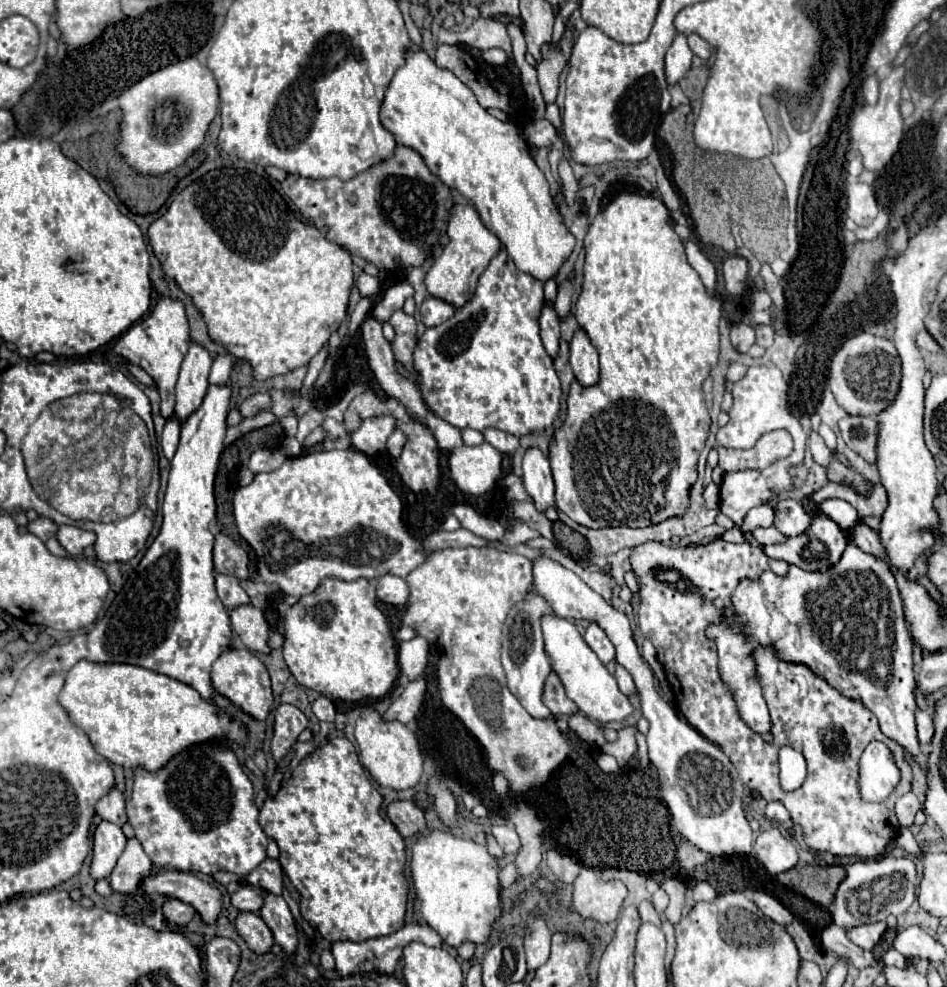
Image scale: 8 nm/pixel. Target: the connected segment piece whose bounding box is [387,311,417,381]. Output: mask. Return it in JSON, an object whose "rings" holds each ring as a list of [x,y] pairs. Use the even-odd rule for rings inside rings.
{"rings":[[[395,311],[389,321],[387,321],[393,329],[395,329],[395,341],[391,343],[393,347],[393,353],[395,353],[395,359],[401,361],[409,373],[411,373],[411,379],[415,381],[415,371],[411,371],[411,351],[417,343],[415,339],[415,331],[417,331],[417,323],[411,315],[407,315],[405,311]]]}

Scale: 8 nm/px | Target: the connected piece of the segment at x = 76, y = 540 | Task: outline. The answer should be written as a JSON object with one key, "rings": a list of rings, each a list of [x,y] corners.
{"rings":[[[61,525],[57,541],[67,549],[69,555],[79,555],[87,545],[95,543],[95,533],[87,529],[71,529],[71,525]]]}

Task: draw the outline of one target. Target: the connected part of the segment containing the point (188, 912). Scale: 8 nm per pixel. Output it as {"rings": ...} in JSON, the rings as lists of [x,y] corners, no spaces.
{"rings":[[[167,899],[161,909],[163,909],[165,919],[175,925],[187,925],[195,915],[195,909],[179,899]]]}

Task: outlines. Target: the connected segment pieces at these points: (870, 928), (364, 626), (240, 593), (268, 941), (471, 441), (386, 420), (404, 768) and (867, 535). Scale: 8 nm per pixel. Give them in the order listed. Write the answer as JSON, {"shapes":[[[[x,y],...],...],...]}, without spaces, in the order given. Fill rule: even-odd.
{"shapes":[[[[885,921],[869,923],[869,925],[859,925],[859,927],[849,929],[849,931],[847,931],[847,937],[849,937],[855,945],[871,951],[871,949],[877,945],[877,941],[881,939],[881,935],[885,933],[885,929],[887,929],[887,923],[885,923]]],[[[325,577],[313,593],[303,595],[285,615],[283,659],[299,685],[341,701],[385,697],[393,689],[399,675],[395,641],[385,615],[377,607],[375,587],[367,579],[341,581]]],[[[215,575],[217,595],[227,609],[237,607],[239,603],[249,603],[249,595],[243,591],[241,581],[233,575]]],[[[241,911],[235,919],[235,927],[239,937],[255,951],[255,953],[265,953],[271,949],[271,945],[275,943],[267,923],[263,923],[263,919],[257,913],[245,913]]],[[[465,427],[465,429],[461,431],[461,437],[463,437],[463,443],[465,443],[465,445],[481,445],[481,443],[485,441],[479,431],[469,429],[469,427]]],[[[375,415],[361,419],[361,425],[351,431],[351,443],[355,449],[363,451],[365,455],[377,455],[385,451],[387,437],[395,431],[395,417],[393,415]]],[[[365,709],[355,723],[355,739],[359,743],[365,769],[381,787],[403,791],[419,783],[423,773],[423,757],[415,735],[403,723],[383,723],[373,709]]],[[[857,523],[857,527],[853,529],[853,541],[859,549],[863,549],[865,553],[871,553],[883,561],[887,561],[887,551],[885,547],[881,545],[881,539],[875,531],[871,531],[867,525],[863,523]]]]}

